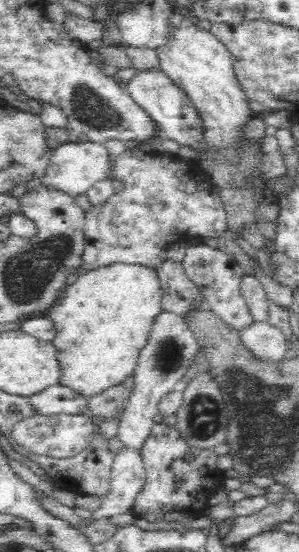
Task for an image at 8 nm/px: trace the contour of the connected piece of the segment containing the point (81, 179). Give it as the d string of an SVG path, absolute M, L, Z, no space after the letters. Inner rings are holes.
M82 142L79 144L65 143L53 151L49 167L40 179L43 186L57 188L73 197L85 194L91 186L108 177L111 155L102 143Z

